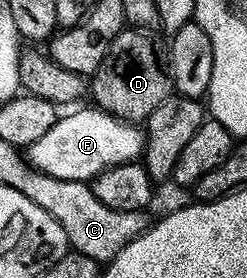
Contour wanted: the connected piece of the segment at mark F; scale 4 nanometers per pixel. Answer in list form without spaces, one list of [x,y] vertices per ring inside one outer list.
[[[97,106],[89,107],[82,108],[79,112],[70,112],[67,116],[59,115],[51,128],[37,142],[30,145],[28,160],[37,171],[61,180],[89,182],[104,170],[108,170],[117,164],[129,164],[137,161],[143,155],[144,132],[141,127],[124,120],[118,120],[115,116],[109,116],[108,113]]]

